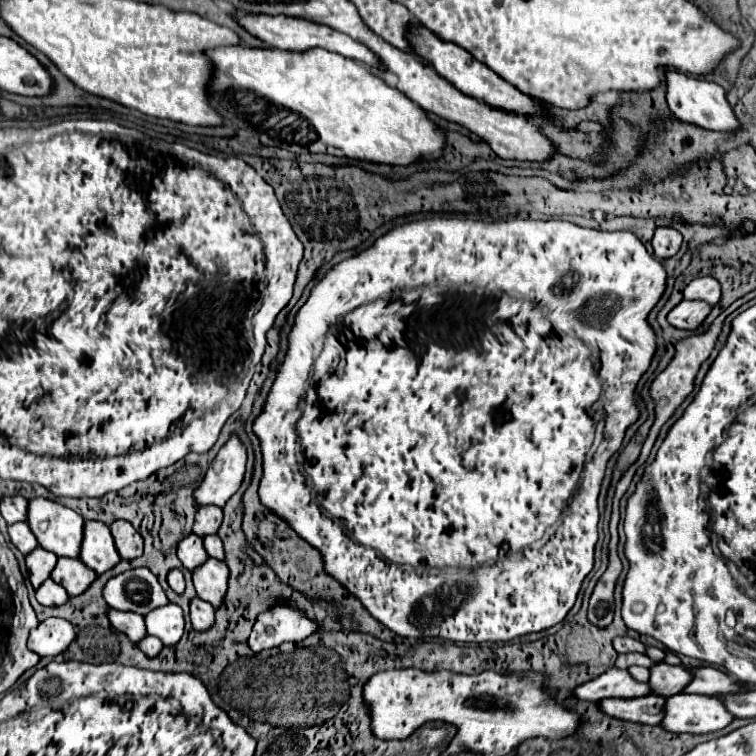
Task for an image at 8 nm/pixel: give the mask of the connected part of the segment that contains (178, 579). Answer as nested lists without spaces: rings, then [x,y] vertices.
[[[172,569],[168,573],[168,585],[176,591],[176,593],[182,593],[184,591],[184,575],[180,569]]]

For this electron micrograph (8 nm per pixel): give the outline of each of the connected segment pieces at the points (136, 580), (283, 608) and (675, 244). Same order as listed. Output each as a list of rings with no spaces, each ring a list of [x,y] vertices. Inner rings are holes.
[[[138,567],[110,577],[102,589],[104,601],[120,611],[134,611],[140,615],[166,605],[168,597],[150,569]]]
[[[276,599],[276,603],[256,617],[248,645],[252,651],[272,649],[286,641],[302,641],[320,629],[316,619],[310,619],[304,609],[288,603],[286,599]]]
[[[656,227],[652,237],[652,247],[656,257],[666,259],[678,253],[682,243],[682,235],[673,227]]]

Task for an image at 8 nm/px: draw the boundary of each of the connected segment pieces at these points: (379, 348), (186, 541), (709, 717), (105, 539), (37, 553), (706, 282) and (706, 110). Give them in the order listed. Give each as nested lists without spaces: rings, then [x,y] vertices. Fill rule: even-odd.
[[[435,216],[416,223],[406,223],[388,231],[374,243],[374,247],[338,263],[332,271],[328,271],[324,279],[320,279],[318,285],[312,289],[308,301],[296,315],[296,323],[290,331],[290,349],[284,363],[278,367],[276,381],[266,399],[264,411],[254,421],[254,433],[260,437],[264,459],[264,475],[258,489],[262,503],[272,513],[280,515],[302,539],[320,549],[320,553],[324,555],[326,571],[336,577],[350,593],[354,593],[374,619],[382,621],[388,629],[402,637],[442,637],[462,643],[510,641],[514,637],[538,633],[560,623],[572,609],[580,585],[594,565],[594,545],[598,541],[596,525],[600,481],[604,477],[604,467],[610,459],[610,449],[612,455],[620,449],[626,427],[638,419],[638,409],[632,395],[640,375],[648,369],[650,359],[656,351],[656,337],[646,323],[646,317],[664,293],[664,289],[664,267],[646,251],[638,237],[628,231],[610,233],[584,229],[562,219],[512,219],[500,223],[482,223],[468,217],[460,219],[456,216]],[[598,399],[602,399],[606,417],[602,441],[592,451],[596,427],[588,409]],[[294,421],[298,421],[298,437],[290,437],[290,433],[294,435]],[[298,443],[304,457],[302,467],[312,477],[316,497],[312,497],[310,483],[298,469],[296,449],[292,449],[298,447]],[[558,519],[560,523],[556,533],[548,541],[544,541],[542,549],[534,549],[532,543],[542,539],[546,527],[550,527]],[[480,567],[488,567],[482,571],[484,579],[480,579]]]
[[[196,533],[186,535],[180,543],[178,543],[178,559],[182,561],[182,565],[186,569],[196,569],[198,565],[202,565],[208,559],[208,553],[202,545],[202,537],[198,537]]]
[[[678,693],[678,697],[666,697],[660,725],[672,733],[712,733],[732,719],[716,697]]]
[[[84,521],[80,561],[90,569],[94,569],[98,575],[108,571],[120,561],[120,555],[114,547],[114,539],[108,525],[100,521]]]
[[[34,549],[34,553],[26,555],[26,567],[30,573],[30,583],[34,585],[34,589],[46,579],[50,577],[50,571],[56,565],[56,555],[46,551],[46,549]]]
[[[696,277],[686,285],[684,299],[702,299],[716,305],[720,299],[720,283],[714,277]]]
[[[668,69],[664,79],[666,79],[668,107],[678,119],[700,125],[704,129],[712,129],[712,131],[734,131],[734,129],[738,129],[738,121],[734,117],[734,111],[732,111],[730,103],[724,99],[724,89],[718,83],[696,79],[692,75],[684,75],[684,73],[674,71],[674,69]]]

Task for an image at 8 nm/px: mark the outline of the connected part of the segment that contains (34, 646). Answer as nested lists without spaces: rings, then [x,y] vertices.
[[[48,617],[40,621],[40,625],[34,631],[30,631],[28,647],[40,657],[54,657],[62,653],[74,637],[76,633],[66,619]]]

